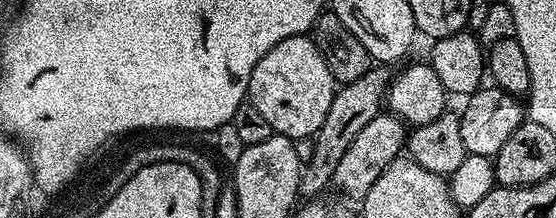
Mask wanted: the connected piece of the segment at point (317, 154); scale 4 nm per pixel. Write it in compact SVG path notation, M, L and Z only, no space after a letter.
M374 65L368 73L364 73L364 77L360 77L360 81L343 83L335 90L332 105L328 105L328 117L324 117L324 125L320 125L314 139L312 157L302 164L298 194L303 200L317 200L321 196L318 194L326 186L329 188L333 184L336 165L340 165L340 157L348 153L348 145L352 145L356 133L360 133L360 129L364 129L364 125L368 125L368 121L372 121L380 113L391 78L392 71L389 66Z

